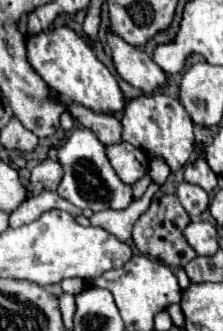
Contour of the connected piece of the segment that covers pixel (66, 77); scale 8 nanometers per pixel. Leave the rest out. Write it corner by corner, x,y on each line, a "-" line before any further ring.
49,27
37,35
27,37
27,59
39,77
61,97
89,107
93,111
111,113
121,111
125,105
123,93
117,85
117,79
109,69
95,57
93,49
71,29
71,27

